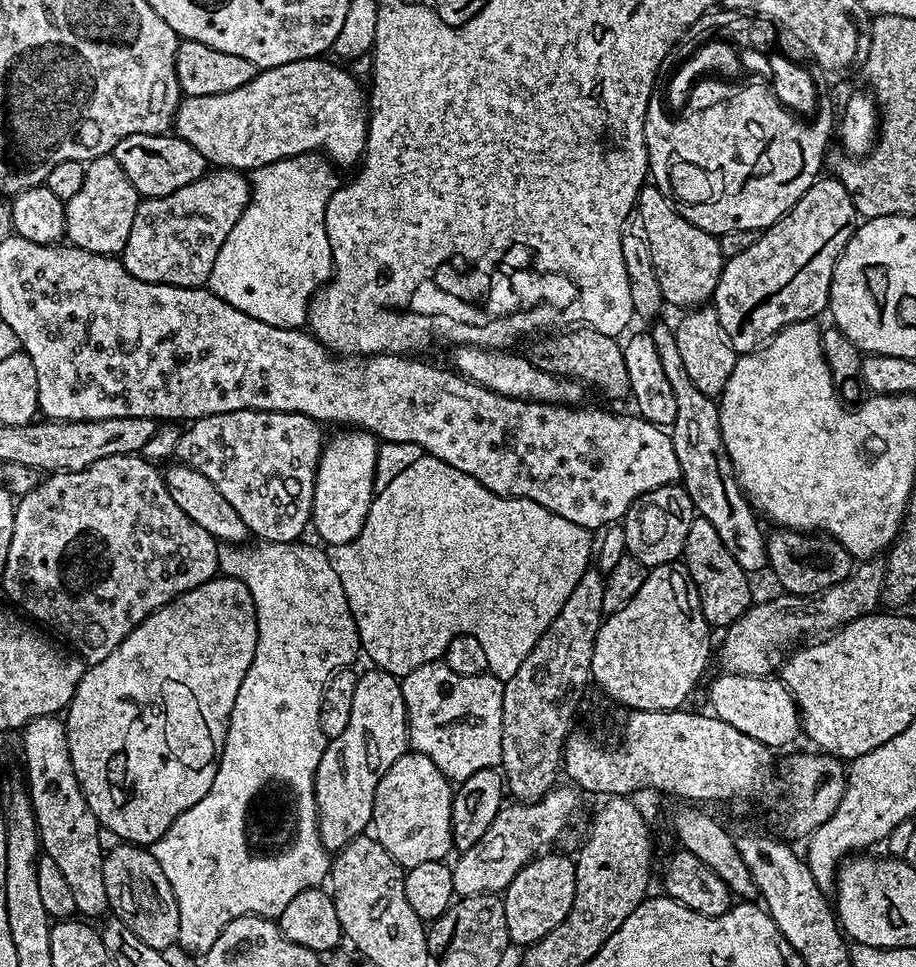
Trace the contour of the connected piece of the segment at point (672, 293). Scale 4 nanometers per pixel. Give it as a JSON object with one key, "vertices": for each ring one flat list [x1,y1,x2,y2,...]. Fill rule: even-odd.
{"vertices":[[645,183,636,199,635,211,642,214,646,225,646,238,650,241,650,258,654,262,654,274,662,289,665,305,691,310,707,305,716,293,718,278,724,269,725,257,720,249,720,241,711,232,694,226,682,214,678,214,675,203,668,193,656,187,655,183]]}

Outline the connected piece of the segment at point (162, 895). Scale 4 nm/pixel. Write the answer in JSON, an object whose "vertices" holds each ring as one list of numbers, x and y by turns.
{"vertices":[[126,842,110,850,104,858,102,878,106,878,106,898,111,915,126,922,146,946,163,950,179,941,180,919,174,890,147,847]]}

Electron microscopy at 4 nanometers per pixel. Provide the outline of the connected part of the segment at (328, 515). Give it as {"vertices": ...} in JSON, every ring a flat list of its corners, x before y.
{"vertices":[[340,430,336,437,325,443,314,482,311,527,328,546,345,544,362,530,372,498,378,491,376,484,377,437,363,430]]}

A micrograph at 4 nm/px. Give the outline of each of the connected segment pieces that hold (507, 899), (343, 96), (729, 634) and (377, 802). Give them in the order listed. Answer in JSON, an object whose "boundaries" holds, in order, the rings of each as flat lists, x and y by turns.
{"boundaries":[[[540,854,528,861,502,893,506,930,513,945,527,946,546,938,566,914,570,914,576,889,576,862,569,856]],[[328,58,286,62,282,66,259,69,246,86,226,90,226,94,184,96,176,107,175,135,190,142,204,161,216,168,251,170,287,156,321,152,337,169,355,169,363,160,364,147,368,145,368,96,365,85,363,88,360,85,363,83,347,67,336,64,331,64]],[[868,558,853,567,850,578,826,589,819,596,780,594,777,600,753,603,744,616,723,633,720,664,724,668,721,669,734,676,771,677,775,673,772,671,783,665,789,651,788,643,799,638,800,628,817,628,820,634,828,634,877,611,881,607,883,572,884,565,879,559]],[[409,750,404,753,390,770,378,782,378,790,374,794,374,810,372,811,371,831,375,838,403,868,410,869,422,862,444,860,447,852,453,851,452,846,452,793,454,784,444,776,426,756,426,754]]]}

